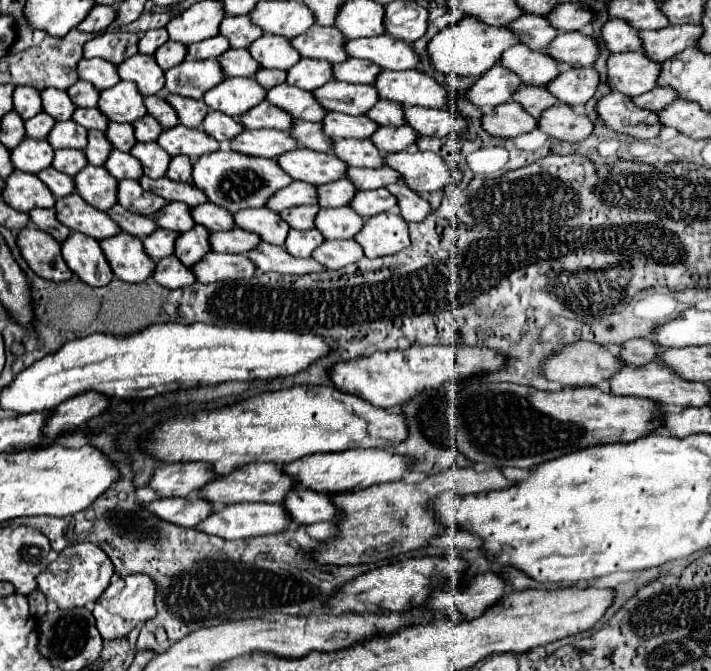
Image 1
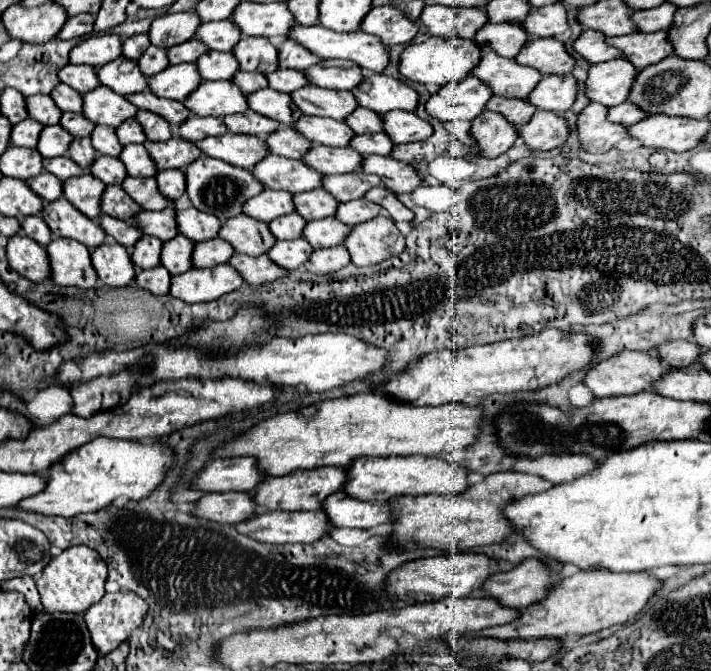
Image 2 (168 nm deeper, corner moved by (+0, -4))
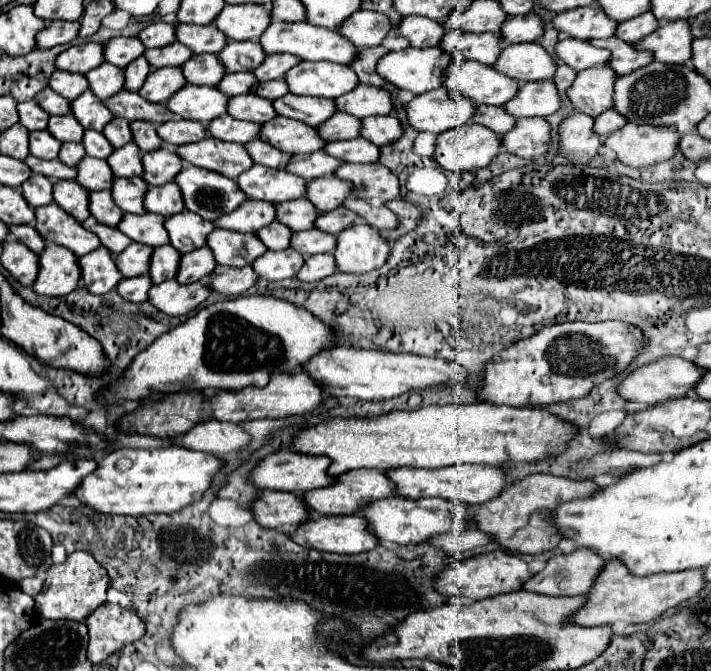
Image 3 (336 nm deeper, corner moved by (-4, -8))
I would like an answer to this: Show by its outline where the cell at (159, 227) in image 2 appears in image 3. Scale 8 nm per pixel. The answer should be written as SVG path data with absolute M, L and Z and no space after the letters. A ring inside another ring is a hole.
M128 213L118 223L118 229L136 243L160 247L168 243L168 231L164 229L164 221L166 221L164 217L156 217L154 213L144 213L144 215Z

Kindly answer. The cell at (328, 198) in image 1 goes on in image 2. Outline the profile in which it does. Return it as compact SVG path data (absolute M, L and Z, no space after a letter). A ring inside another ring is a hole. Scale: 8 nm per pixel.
M312 189L294 195L294 211L306 221L330 217L336 213L336 207L338 201L332 201L332 197L324 193L324 189Z

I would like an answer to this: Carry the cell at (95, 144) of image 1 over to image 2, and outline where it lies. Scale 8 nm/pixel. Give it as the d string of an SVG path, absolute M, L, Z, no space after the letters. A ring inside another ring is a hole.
M82 137L82 139L72 139L70 143L70 159L76 161L82 169L88 169L92 165L92 161L96 159L96 151L92 149L88 137Z

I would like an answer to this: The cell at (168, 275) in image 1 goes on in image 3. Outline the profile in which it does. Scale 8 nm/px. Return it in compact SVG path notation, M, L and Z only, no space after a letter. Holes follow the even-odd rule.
M138 275L132 279L122 279L116 289L126 301L142 303L142 301L148 301L150 287L152 287L152 281L148 281L148 275Z

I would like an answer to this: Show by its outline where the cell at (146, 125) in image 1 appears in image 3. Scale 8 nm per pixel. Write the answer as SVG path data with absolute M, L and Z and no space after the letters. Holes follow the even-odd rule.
M120 117L112 119L106 129L104 129L104 135L108 137L108 141L112 143L114 149L126 145L128 141L132 141L132 131L130 131L130 121L124 121Z

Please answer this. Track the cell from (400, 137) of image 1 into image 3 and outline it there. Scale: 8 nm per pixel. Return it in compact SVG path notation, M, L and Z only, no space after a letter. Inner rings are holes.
M364 137L350 139L350 141L332 141L324 147L326 153L338 157L348 163L376 163L380 157L380 149L372 145L372 141L364 141Z

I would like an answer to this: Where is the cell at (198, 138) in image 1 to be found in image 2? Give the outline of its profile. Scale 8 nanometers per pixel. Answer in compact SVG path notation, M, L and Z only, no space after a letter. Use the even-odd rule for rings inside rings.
M172 137L172 139L162 141L162 143L150 143L150 141L146 141L144 147L148 149L150 157L154 159L158 171L184 169L186 165L190 165L192 161L196 161L202 155L196 149L194 143L184 141L180 137Z

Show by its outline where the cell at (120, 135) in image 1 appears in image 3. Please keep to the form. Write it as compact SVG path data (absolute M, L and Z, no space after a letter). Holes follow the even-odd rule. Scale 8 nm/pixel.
M88 129L84 133L84 147L86 147L86 153L90 157L98 157L98 159L108 159L108 153L114 151L114 147L110 145L110 141L102 135L102 133L96 133L92 129Z

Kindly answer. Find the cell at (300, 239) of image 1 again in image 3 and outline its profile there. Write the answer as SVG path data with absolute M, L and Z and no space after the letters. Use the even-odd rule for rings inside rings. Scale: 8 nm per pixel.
M290 247L282 251L266 251L262 257L258 257L252 263L254 271L270 281L282 281L294 277L302 265L304 265L304 257Z

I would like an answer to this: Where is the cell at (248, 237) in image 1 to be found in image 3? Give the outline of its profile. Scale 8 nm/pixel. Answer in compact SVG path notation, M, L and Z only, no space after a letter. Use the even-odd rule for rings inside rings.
M206 245L200 249L194 249L192 253L182 255L180 259L180 269L176 279L180 283L192 283L192 281L200 281L204 277L210 275L210 271L216 269L216 263L212 261L212 249L208 249Z

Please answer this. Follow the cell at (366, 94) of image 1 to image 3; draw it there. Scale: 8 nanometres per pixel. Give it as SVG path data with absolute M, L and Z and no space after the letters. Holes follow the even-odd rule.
M284 95L274 101L274 109L282 117L298 119L308 125L320 127L328 117L336 113L336 105L332 105L332 99L320 99L320 97L300 97L300 95Z

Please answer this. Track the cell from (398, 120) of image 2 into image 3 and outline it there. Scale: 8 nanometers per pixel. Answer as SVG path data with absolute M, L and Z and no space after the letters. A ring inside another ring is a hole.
M396 115L362 119L362 137L372 141L378 147L384 147L384 145L390 145L392 141L398 141L400 133L402 133L402 123Z

